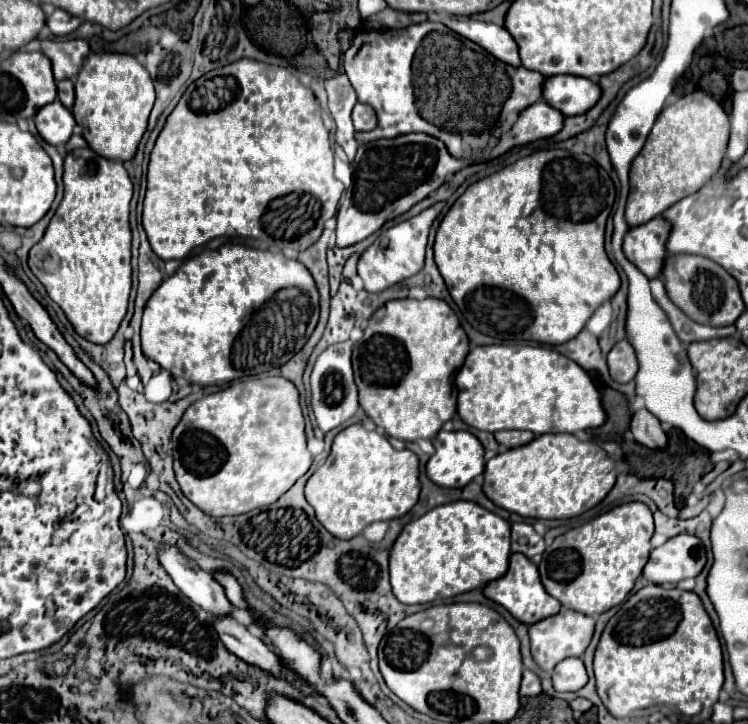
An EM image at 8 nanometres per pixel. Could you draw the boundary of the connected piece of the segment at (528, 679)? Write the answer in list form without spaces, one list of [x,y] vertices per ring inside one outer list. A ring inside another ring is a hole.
[[[524,669],[519,693],[521,697],[534,697],[540,695],[542,693],[540,677],[538,677],[536,673]]]

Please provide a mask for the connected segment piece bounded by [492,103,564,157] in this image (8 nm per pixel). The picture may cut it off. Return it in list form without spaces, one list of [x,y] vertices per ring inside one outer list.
[[[534,103],[520,113],[512,131],[502,135],[498,147],[494,147],[492,153],[494,157],[500,157],[516,145],[526,145],[538,139],[552,137],[562,129],[562,123],[564,115],[558,109],[550,107],[548,103]]]

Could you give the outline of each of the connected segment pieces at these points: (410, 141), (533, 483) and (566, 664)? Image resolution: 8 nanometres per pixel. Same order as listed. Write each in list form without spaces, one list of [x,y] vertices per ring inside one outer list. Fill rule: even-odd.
[[[422,133],[362,143],[354,159],[354,185],[336,215],[336,245],[348,247],[366,239],[386,221],[406,213],[412,205],[434,193],[446,181],[448,175],[464,167],[466,159],[452,157],[446,151],[446,145],[442,145],[442,141]]]
[[[546,433],[530,443],[498,453],[486,463],[486,497],[512,513],[532,519],[570,519],[596,507],[616,481],[616,463],[592,441],[580,441],[570,433]]]
[[[570,657],[570,659],[560,661],[554,669],[552,683],[554,683],[556,691],[578,691],[578,689],[582,689],[588,683],[588,675],[586,675],[582,659]]]

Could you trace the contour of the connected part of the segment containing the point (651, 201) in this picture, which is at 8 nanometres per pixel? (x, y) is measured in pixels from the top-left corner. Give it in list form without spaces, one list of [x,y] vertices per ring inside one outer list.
[[[694,91],[678,99],[674,105],[664,107],[648,135],[644,149],[638,153],[630,169],[630,195],[626,203],[628,225],[642,225],[662,215],[674,203],[682,201],[684,195],[692,195],[706,185],[712,175],[718,173],[724,161],[728,137],[728,113],[704,91]]]

